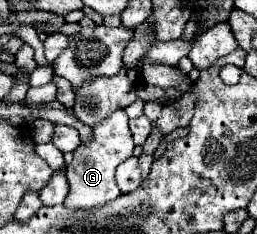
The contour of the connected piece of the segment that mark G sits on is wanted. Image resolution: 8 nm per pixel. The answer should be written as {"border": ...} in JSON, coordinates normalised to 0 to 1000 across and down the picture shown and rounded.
{"border":[[[482,466],[444,474],[405,526],[389,526],[381,543],[358,551],[366,594],[342,628],[311,620],[288,645],[288,679],[280,697],[257,714],[257,756],[272,782],[272,816],[265,842],[249,859],[249,876],[265,893],[374,893],[397,885],[428,859],[444,859],[467,833],[467,808],[444,774],[444,731],[451,714],[490,688],[498,671],[514,671],[521,645],[521,603],[506,577],[506,543],[498,543],[498,491]]]}

